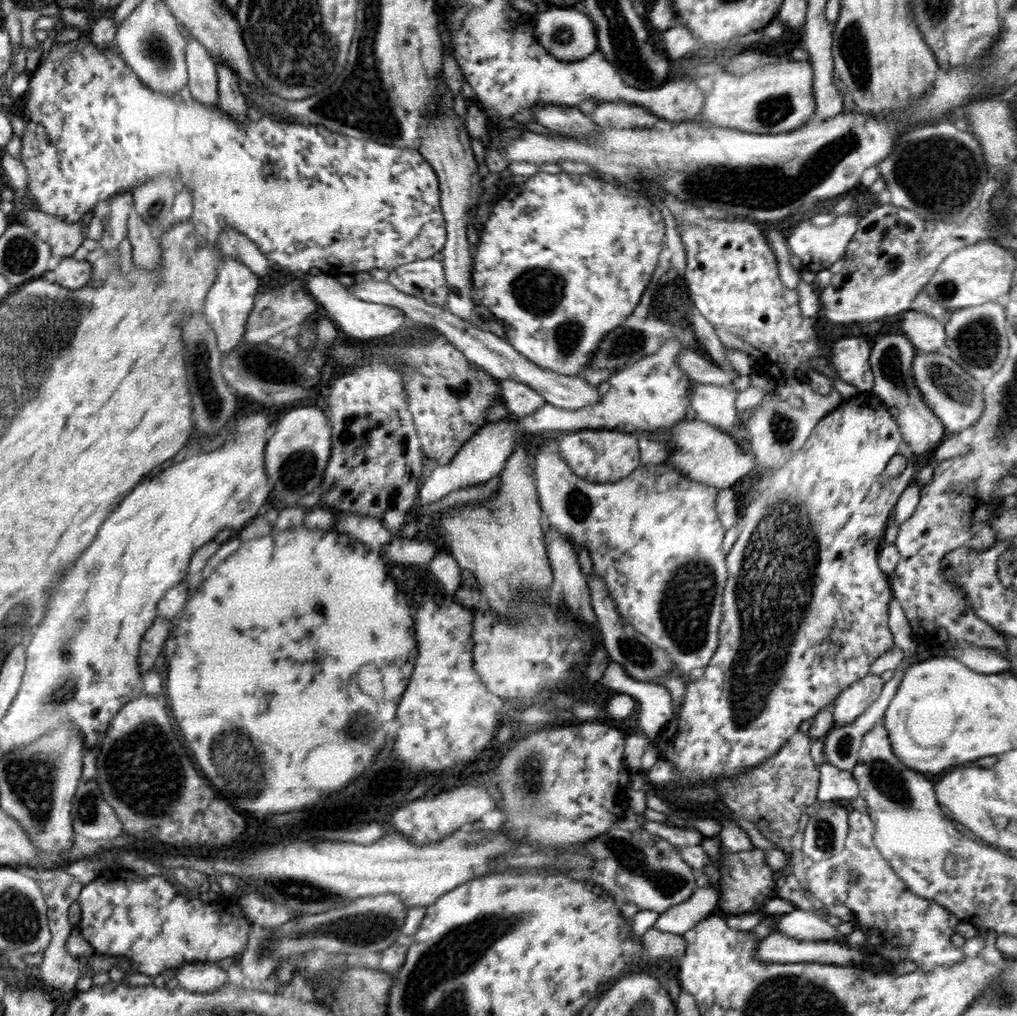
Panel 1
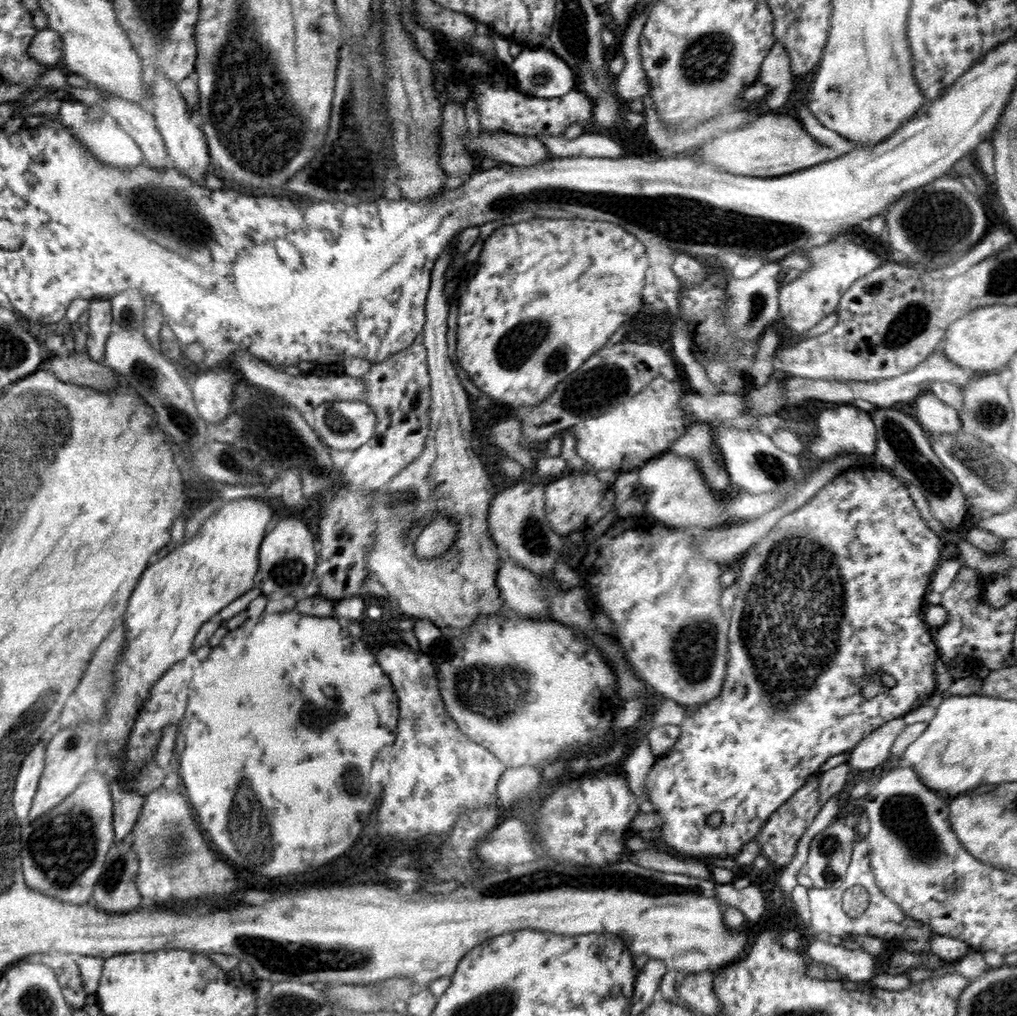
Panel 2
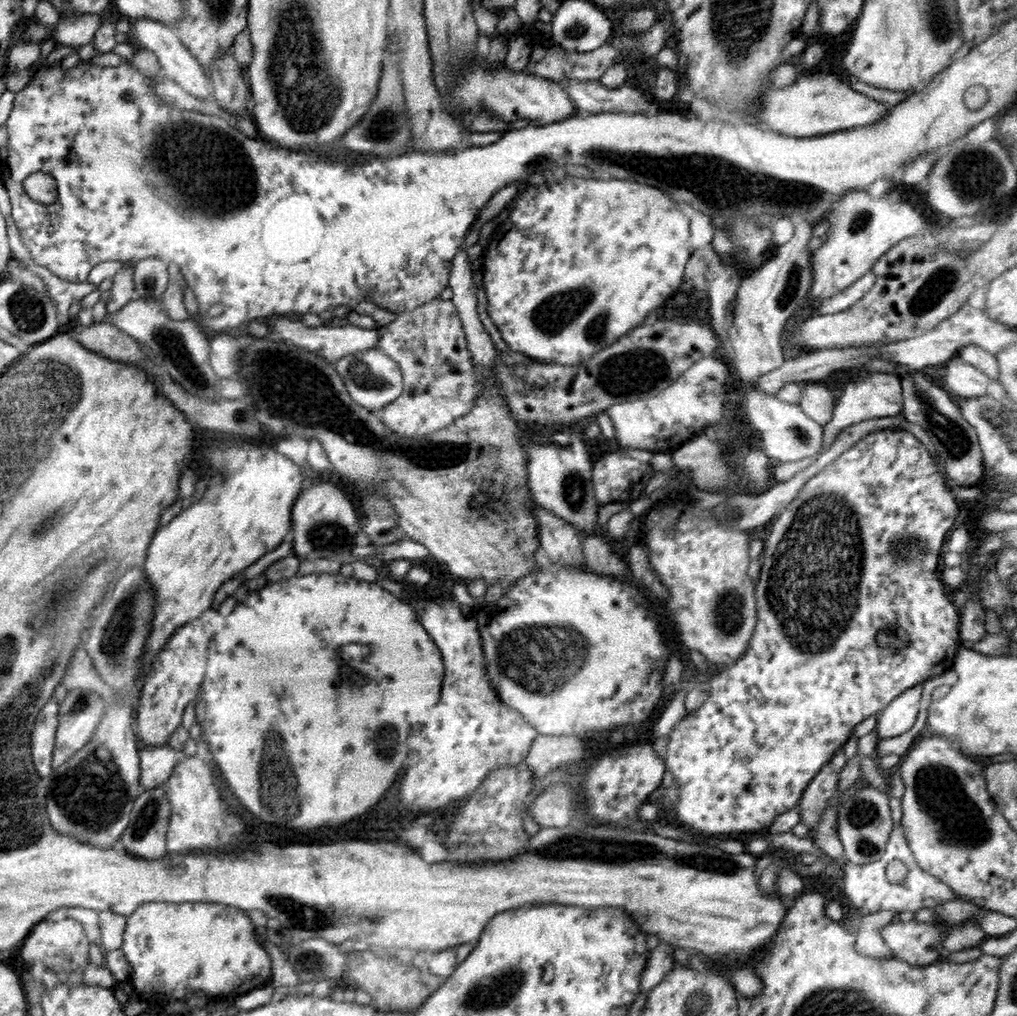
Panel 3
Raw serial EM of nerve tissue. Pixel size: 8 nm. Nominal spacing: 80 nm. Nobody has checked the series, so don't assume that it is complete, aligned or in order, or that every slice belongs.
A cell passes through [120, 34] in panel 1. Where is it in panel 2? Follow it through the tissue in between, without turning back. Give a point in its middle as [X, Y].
[110, 145]

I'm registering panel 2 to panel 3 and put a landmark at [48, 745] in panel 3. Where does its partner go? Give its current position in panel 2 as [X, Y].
[26, 791]

